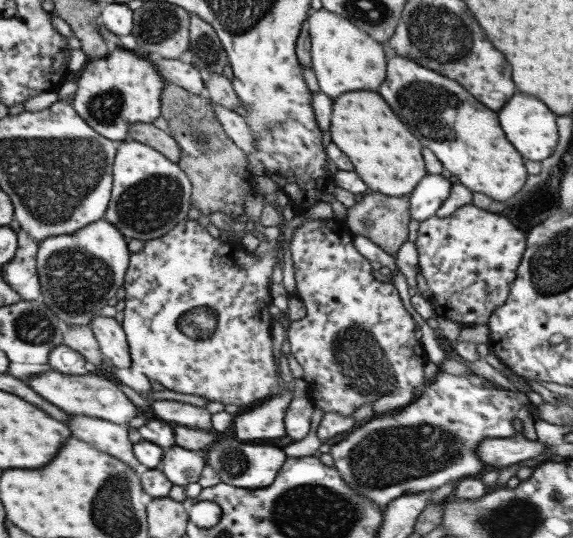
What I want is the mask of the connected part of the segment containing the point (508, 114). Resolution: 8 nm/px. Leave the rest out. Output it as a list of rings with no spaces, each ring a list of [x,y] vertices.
[[[514,93],[509,101],[501,107],[499,113],[499,125],[507,137],[507,141],[529,161],[543,161],[547,159],[555,145],[557,145],[557,129],[555,129],[555,115],[549,113],[549,109],[537,101],[535,97]]]

